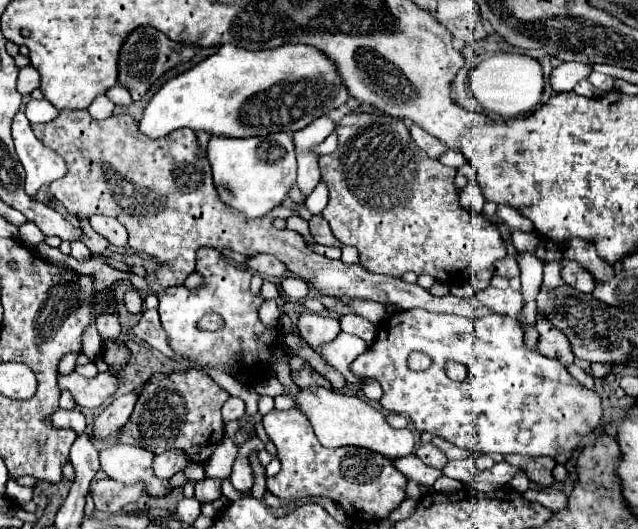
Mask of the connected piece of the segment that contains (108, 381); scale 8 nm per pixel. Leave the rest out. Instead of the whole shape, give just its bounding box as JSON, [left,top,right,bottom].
[57,371,119,409]

